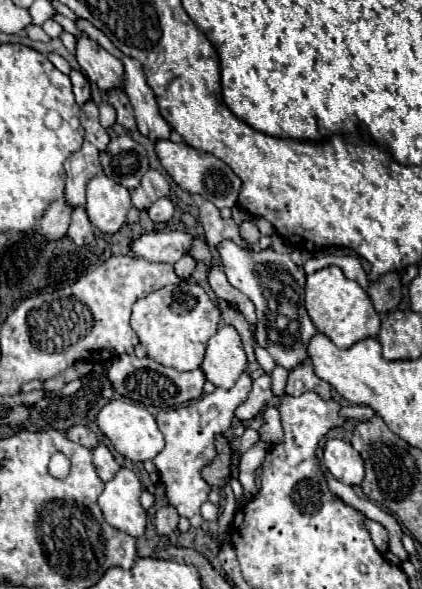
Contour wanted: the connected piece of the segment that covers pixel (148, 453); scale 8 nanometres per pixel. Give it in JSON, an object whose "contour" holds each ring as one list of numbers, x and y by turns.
{"contour":[[126,399,111,400,99,412,97,424,99,424,99,430,113,442,115,450,121,456,125,456,127,460,131,460,131,462,145,462,149,458,155,458,165,446,163,434,159,432,155,418,149,414,149,411,143,404,137,404,137,402,131,402]]}

